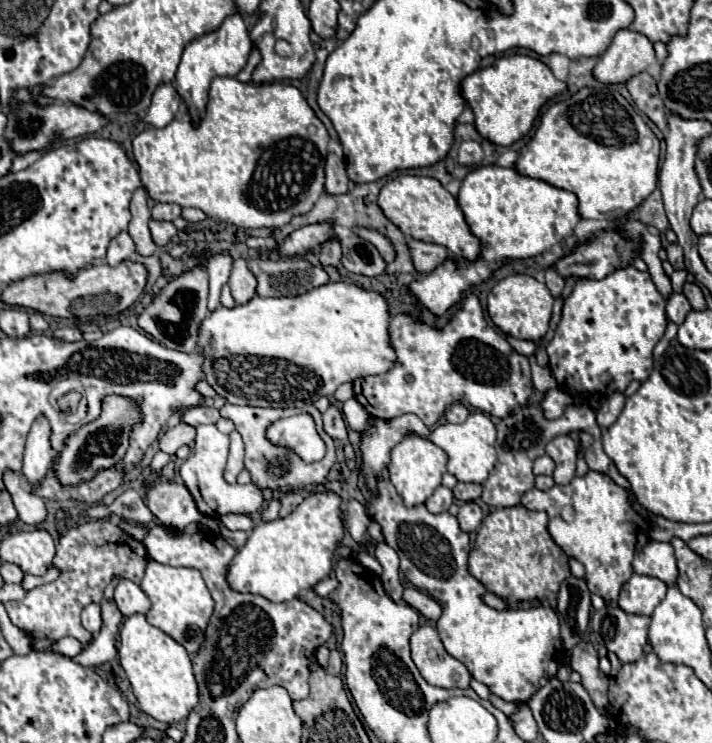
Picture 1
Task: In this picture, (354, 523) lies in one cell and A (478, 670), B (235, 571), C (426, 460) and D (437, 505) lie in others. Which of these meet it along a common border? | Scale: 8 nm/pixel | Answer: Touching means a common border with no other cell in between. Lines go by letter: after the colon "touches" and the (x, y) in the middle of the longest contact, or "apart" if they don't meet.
A: touches (367, 512)
B: touches (342, 518)
C: apart
D: apart

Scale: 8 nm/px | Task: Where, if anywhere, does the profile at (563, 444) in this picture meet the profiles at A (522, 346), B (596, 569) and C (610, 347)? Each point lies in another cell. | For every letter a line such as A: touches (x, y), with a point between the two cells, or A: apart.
A: apart
B: touches (566, 483)
C: apart

